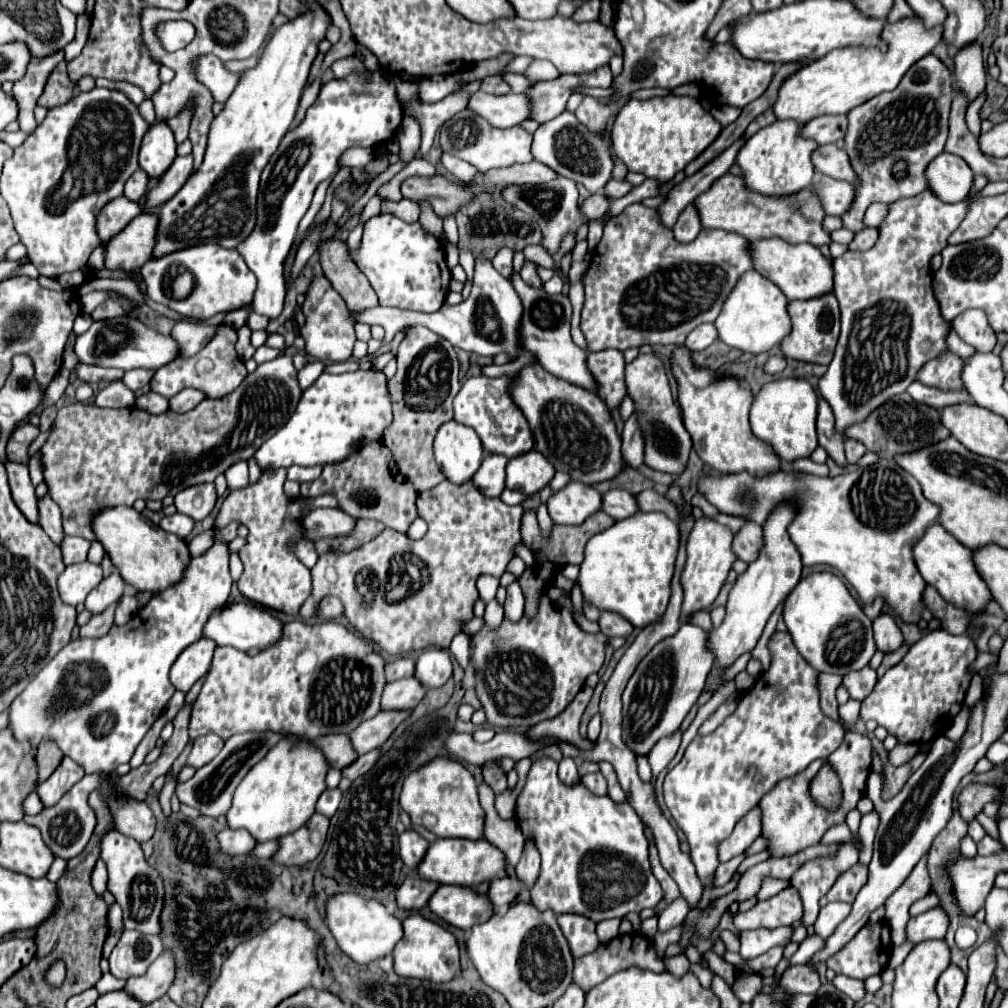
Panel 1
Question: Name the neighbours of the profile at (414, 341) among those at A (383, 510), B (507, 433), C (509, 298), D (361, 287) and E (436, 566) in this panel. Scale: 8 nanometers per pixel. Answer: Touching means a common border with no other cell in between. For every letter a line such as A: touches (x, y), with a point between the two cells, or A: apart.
A: touches (398, 467)
B: touches (453, 399)
C: touches (432, 331)
D: apart
E: touches (432, 487)

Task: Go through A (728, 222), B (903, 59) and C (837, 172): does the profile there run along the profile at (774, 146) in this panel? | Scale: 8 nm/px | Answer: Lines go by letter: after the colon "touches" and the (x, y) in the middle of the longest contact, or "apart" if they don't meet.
A: touches (772, 195)
B: touches (791, 119)
C: touches (812, 160)

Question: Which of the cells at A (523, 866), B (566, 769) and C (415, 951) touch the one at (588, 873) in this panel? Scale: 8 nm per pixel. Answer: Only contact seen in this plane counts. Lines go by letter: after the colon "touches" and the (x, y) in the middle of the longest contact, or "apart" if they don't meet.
A: touches (540, 857)
B: touches (561, 780)
C: apart

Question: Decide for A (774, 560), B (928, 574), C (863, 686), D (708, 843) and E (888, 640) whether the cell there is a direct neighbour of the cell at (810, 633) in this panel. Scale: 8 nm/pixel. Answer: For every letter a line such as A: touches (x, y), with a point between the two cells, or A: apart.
A: touches (792, 589)
B: apart
C: touches (855, 670)
D: touches (801, 655)
E: touches (873, 635)

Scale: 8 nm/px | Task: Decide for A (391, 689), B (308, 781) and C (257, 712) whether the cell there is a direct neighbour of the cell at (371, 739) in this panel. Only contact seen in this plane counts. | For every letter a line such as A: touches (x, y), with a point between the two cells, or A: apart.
A: touches (396, 709)
B: apart
C: touches (364, 721)

